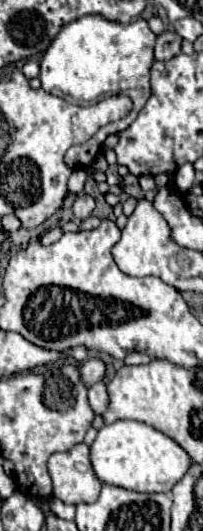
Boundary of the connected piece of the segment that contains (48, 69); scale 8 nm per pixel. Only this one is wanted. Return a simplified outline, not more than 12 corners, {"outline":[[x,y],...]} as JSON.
{"outline":[[83,16],[45,50],[45,92],[77,106],[127,94],[133,110],[65,152],[91,166],[151,96],[155,34]]}

